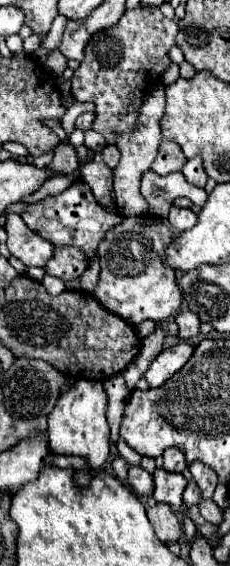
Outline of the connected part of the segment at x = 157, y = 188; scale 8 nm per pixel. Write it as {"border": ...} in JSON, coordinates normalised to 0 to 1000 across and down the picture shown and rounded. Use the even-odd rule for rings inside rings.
{"border":[[[630,304],[613,318],[613,339],[648,357],[648,378],[674,385],[726,385],[735,367],[770,346],[822,350],[848,364],[874,364],[900,353],[891,334],[804,322],[787,304],[743,304],[726,311]]]}

